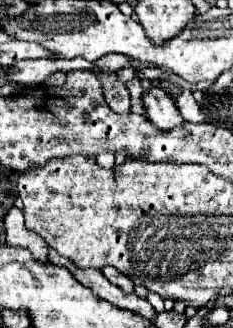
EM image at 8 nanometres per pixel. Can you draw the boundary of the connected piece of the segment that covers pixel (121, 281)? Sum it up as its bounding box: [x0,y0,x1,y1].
[101,267,135,291]

